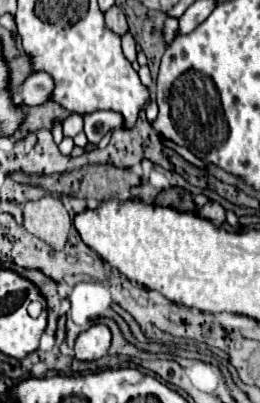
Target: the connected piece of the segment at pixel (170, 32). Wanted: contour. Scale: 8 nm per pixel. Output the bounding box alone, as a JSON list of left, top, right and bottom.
[163,18,178,44]

